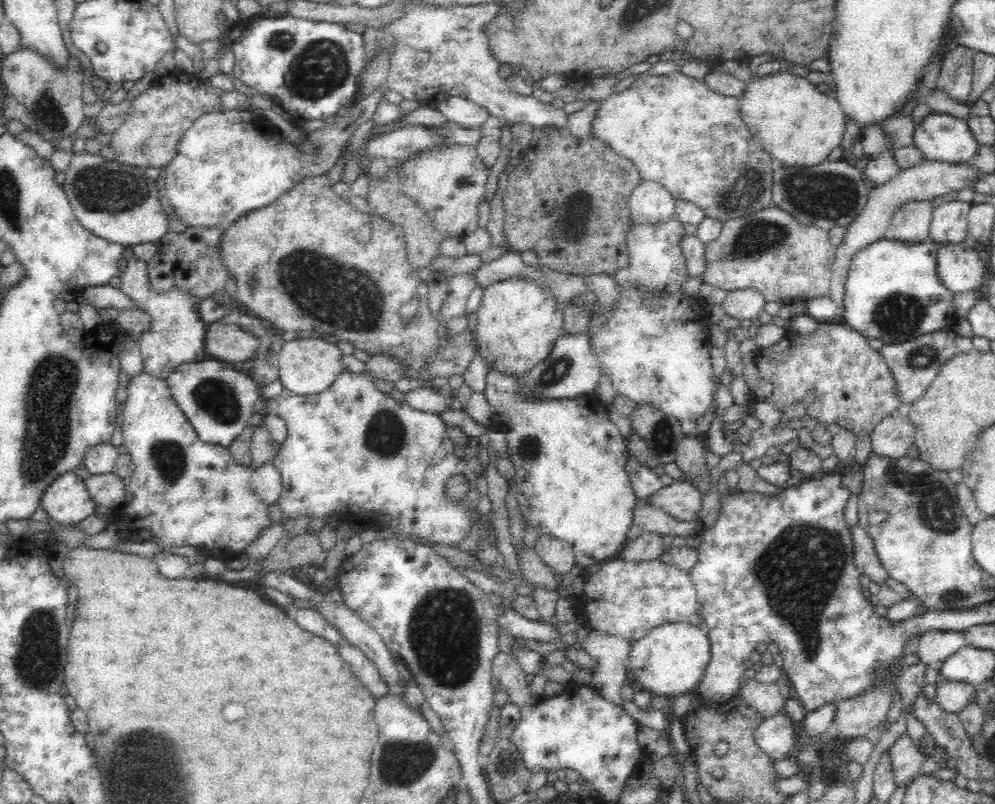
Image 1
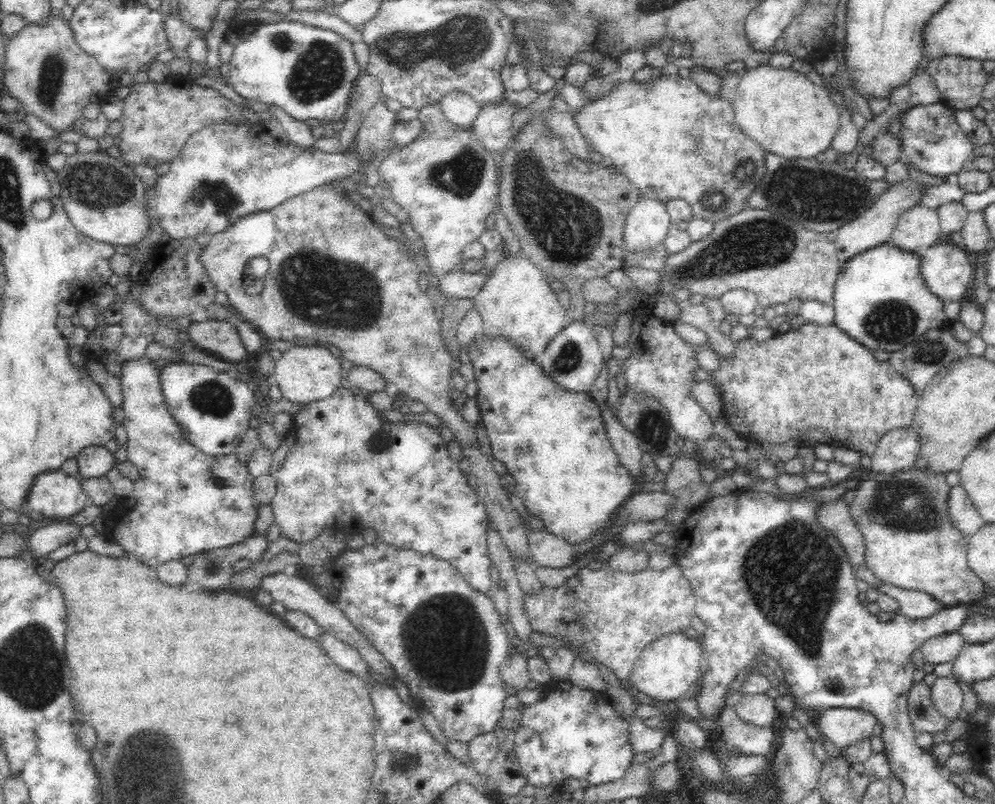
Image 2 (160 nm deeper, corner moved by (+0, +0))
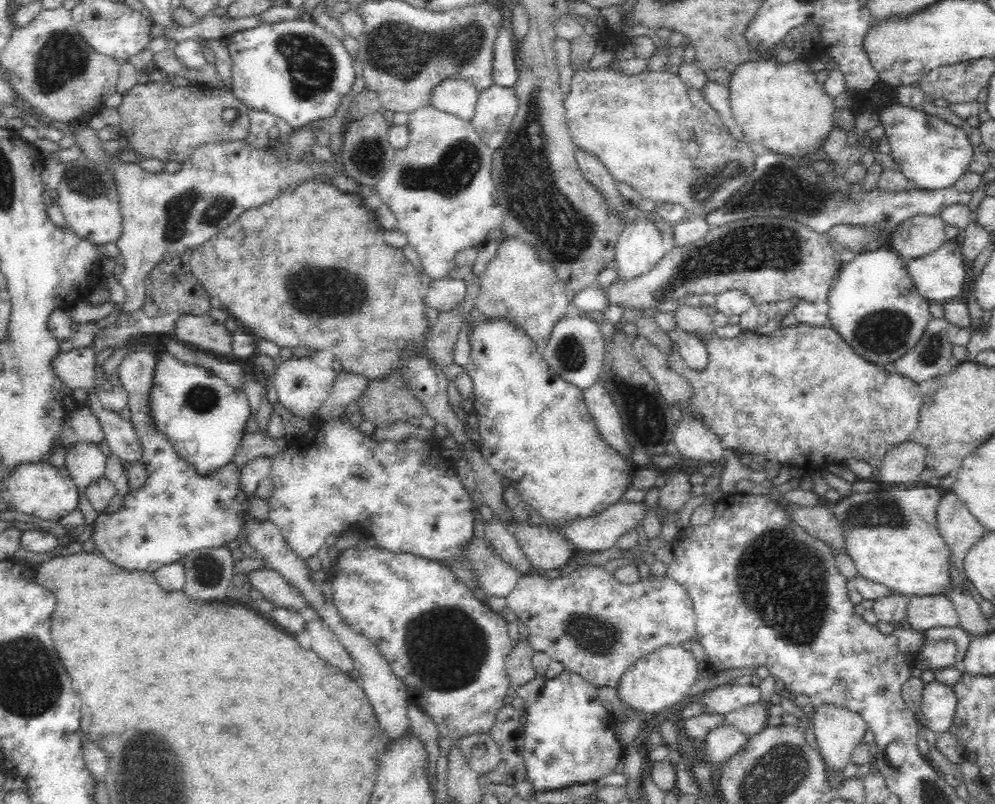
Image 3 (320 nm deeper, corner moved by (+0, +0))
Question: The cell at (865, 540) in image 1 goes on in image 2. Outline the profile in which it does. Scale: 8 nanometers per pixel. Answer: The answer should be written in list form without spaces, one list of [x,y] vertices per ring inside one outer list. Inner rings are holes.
[[[841,497],[825,504],[819,522],[840,540],[854,568],[866,567],[867,547],[864,534],[858,529],[848,504]]]

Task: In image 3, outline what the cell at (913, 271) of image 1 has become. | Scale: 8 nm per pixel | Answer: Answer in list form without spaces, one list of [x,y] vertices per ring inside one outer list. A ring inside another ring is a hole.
[[[878,247],[846,259],[831,284],[825,304],[832,328],[852,345],[854,351],[867,361],[888,367],[921,339],[927,324],[934,319],[930,314],[930,303],[915,287],[906,261],[896,251]]]

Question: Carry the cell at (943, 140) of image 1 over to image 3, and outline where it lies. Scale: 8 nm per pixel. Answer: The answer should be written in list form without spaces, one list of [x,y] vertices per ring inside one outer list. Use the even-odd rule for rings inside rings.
[[[889,103],[878,110],[881,121],[880,134],[883,134],[890,146],[890,154],[911,187],[923,189],[941,189],[954,185],[969,170],[974,153],[973,146],[961,126],[938,118],[925,111]]]

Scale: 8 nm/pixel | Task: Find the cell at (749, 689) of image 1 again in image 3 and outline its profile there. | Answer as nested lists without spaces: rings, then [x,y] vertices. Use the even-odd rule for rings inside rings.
[[[760,700],[739,706],[725,714],[725,722],[740,729],[742,733],[756,735],[768,726],[769,705],[770,703]]]

